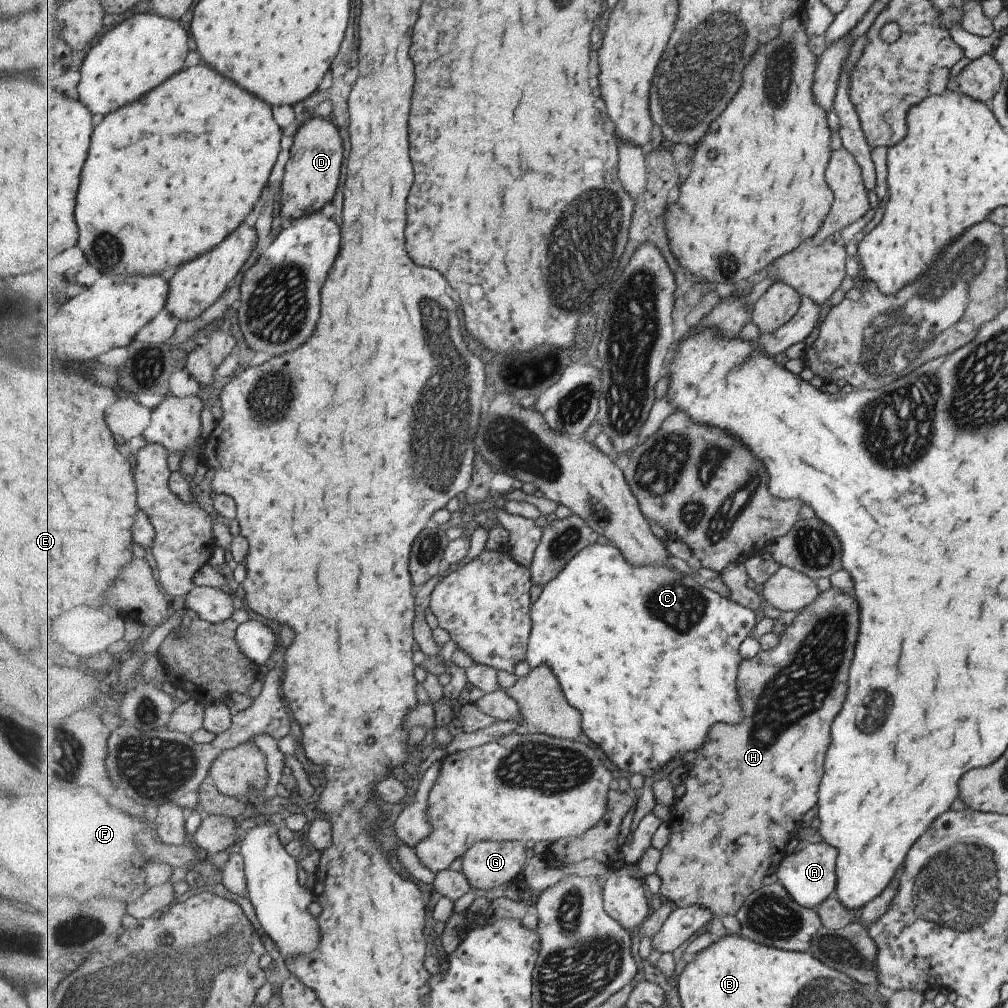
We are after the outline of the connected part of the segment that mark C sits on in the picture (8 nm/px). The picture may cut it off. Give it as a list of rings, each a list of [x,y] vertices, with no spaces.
[[[612,542],[607,545],[597,544],[586,548],[580,556],[576,556],[558,578],[554,578],[548,586],[545,586],[543,593],[534,603],[532,615],[533,635],[527,658],[531,668],[548,664],[554,670],[563,684],[568,702],[582,712],[585,734],[603,750],[620,771],[631,774],[641,773],[648,778],[661,771],[678,756],[684,755],[684,760],[687,762],[694,752],[704,748],[716,724],[723,722],[723,724],[738,726],[746,720],[746,708],[738,686],[741,664],[744,660],[744,656],[740,657],[740,648],[758,626],[758,616],[754,610],[746,608],[744,604],[731,600],[730,596],[709,589],[702,578],[688,576],[675,567],[634,566],[630,564],[618,545]]]

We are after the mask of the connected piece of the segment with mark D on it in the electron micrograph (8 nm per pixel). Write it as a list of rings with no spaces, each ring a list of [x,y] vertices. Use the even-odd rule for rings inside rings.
[[[313,116],[303,125],[295,136],[291,159],[286,165],[284,180],[278,191],[282,201],[282,217],[290,222],[302,216],[310,216],[314,214],[314,208],[322,210],[336,198],[342,166],[346,160],[344,146],[344,136],[332,120]]]

